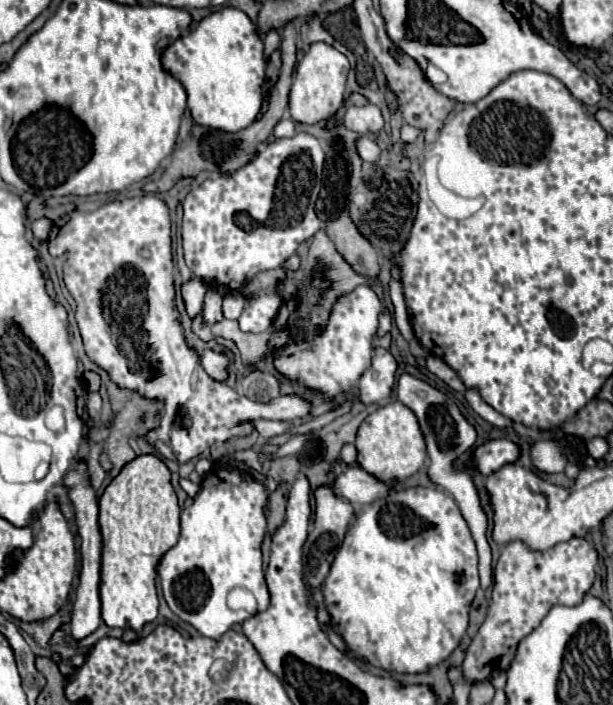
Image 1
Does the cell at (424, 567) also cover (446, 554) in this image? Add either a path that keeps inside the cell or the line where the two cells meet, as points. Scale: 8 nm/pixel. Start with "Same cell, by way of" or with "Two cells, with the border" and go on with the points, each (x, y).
Same cell, by way of (433, 557)

